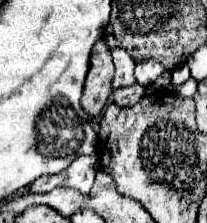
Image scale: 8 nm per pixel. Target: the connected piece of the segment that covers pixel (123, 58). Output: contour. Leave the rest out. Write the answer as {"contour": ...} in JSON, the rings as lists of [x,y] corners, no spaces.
{"contour":[[[115,47],[111,49],[113,53],[113,63],[115,63],[115,79],[113,79],[113,87],[129,87],[135,81],[133,77],[133,69],[135,69],[135,61],[131,59],[131,55],[127,55],[127,51]]]}

